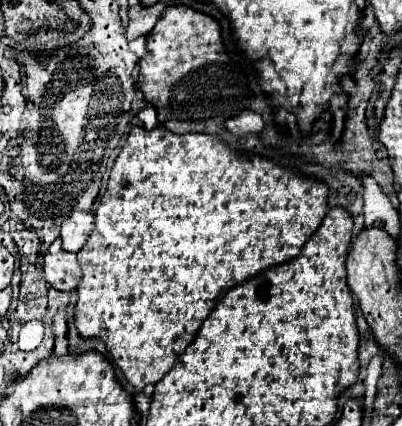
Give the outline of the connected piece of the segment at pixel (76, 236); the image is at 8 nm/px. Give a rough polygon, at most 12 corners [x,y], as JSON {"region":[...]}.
{"region":[[72,212],[60,230],[64,250],[82,250],[92,228],[92,212]]}

